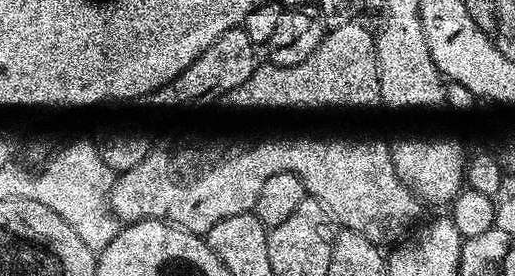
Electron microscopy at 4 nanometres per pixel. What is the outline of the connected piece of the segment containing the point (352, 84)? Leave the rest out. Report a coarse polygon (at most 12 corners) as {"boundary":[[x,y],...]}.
{"boundary":[[372,28],[256,66],[116,174],[111,212],[194,235],[301,177],[340,228],[398,244],[421,203]]}

